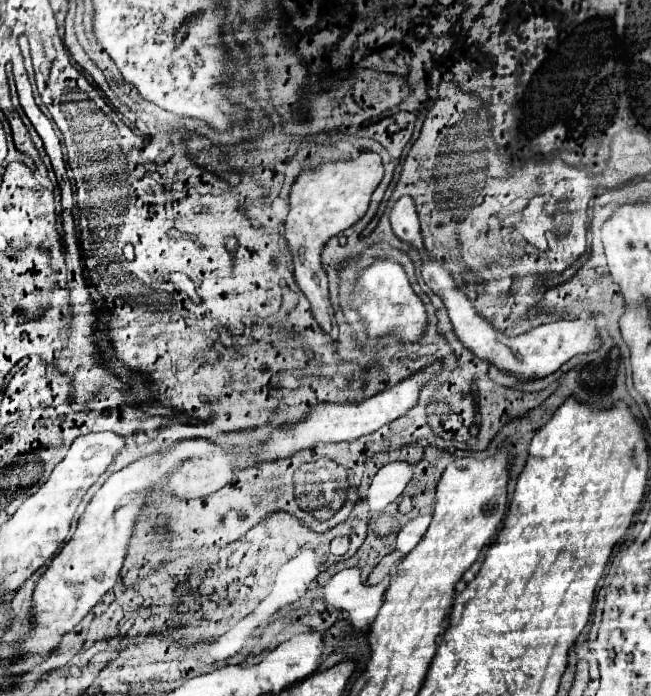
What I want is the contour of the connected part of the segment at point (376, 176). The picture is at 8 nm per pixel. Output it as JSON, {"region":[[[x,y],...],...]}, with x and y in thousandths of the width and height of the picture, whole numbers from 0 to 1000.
{"region":[[[555,218],[551,227],[533,233],[493,236],[487,244],[465,244],[450,267],[462,267],[462,282],[447,287],[444,310],[438,319],[438,345],[450,365],[450,394],[478,437],[478,451],[499,480],[518,489],[518,463],[515,448],[505,431],[502,394],[493,379],[493,359],[505,342],[524,336],[545,319],[551,319],[564,299],[570,279],[588,259],[585,224],[576,218]]]}

